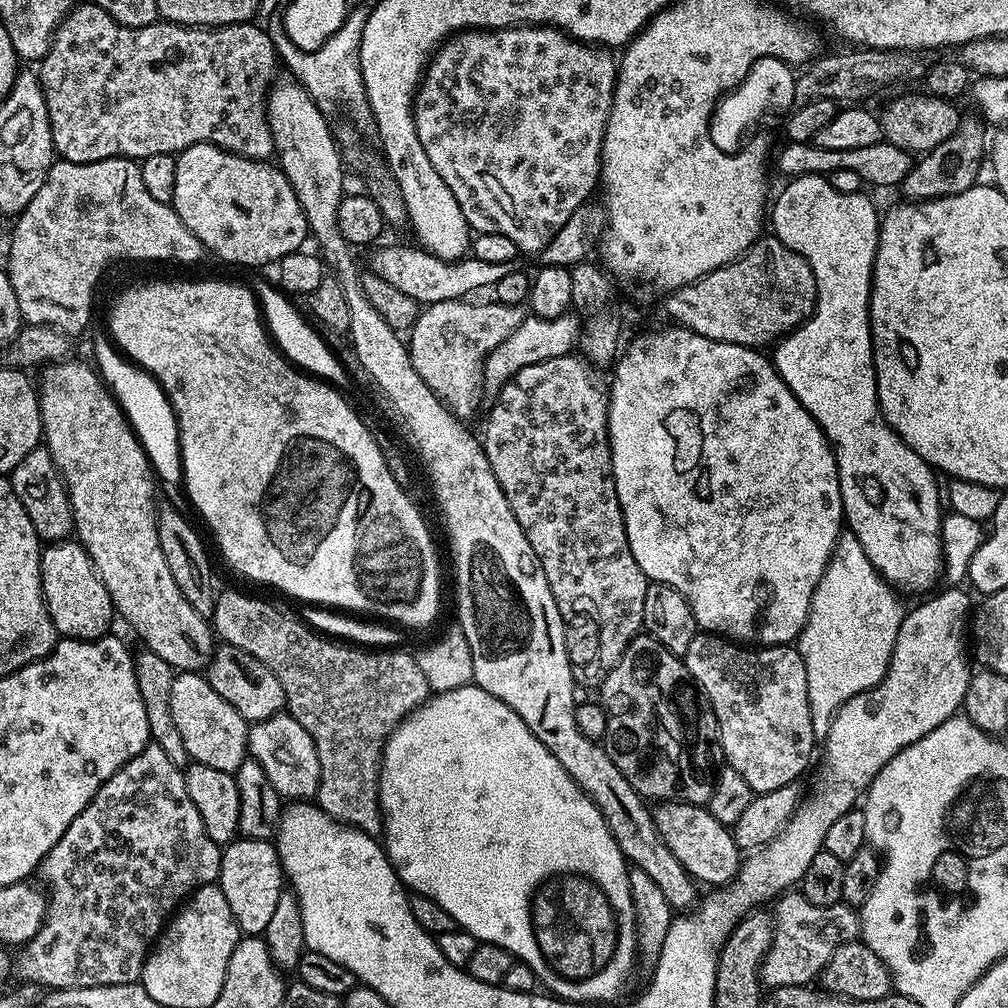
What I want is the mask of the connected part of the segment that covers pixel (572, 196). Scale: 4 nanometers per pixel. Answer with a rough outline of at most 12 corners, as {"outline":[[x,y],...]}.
{"outline":[[448,37],[412,106],[473,233],[539,254],[597,191],[618,60]]}

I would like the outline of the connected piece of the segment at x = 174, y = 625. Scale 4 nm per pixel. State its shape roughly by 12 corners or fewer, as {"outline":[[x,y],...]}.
{"outline":[[43,369],[42,444],[115,615],[174,670],[218,647],[97,369]]}

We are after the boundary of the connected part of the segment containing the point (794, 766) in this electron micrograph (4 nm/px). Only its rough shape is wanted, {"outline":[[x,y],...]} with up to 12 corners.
{"outline":[[698,634],[682,659],[727,767],[796,784],[818,744],[799,647]]}

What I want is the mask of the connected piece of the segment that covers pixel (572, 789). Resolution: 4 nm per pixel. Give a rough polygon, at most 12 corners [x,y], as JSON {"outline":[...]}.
{"outline":[[475,682],[380,760],[405,889],[576,1006],[638,964],[602,810]]}

